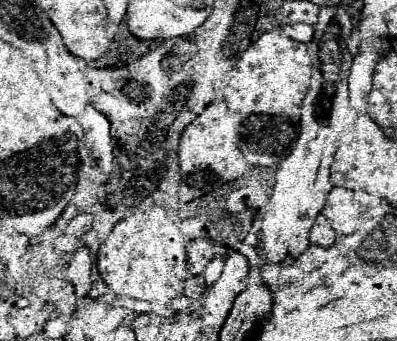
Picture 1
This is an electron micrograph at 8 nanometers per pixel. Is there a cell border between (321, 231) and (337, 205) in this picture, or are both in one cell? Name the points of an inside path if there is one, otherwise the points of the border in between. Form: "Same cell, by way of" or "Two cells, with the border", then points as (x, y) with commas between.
Two cells, with the border (323, 213), (326, 217), (326, 220), (328, 220), (328, 222), (330, 223), (330, 226), (332, 226), (332, 228), (337, 232), (337, 235)

